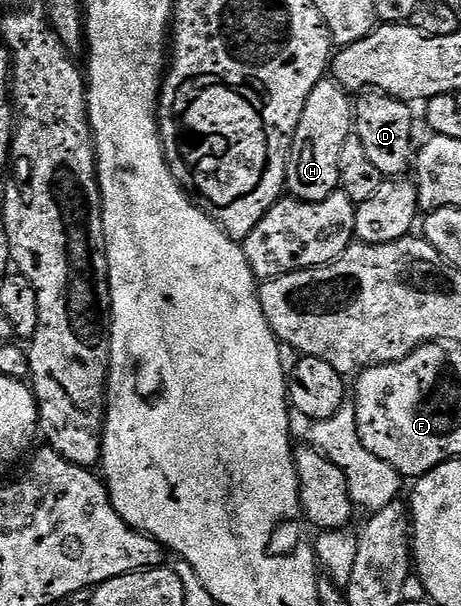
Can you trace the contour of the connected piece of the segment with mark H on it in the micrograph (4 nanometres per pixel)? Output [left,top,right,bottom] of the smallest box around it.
[286,80,354,202]

